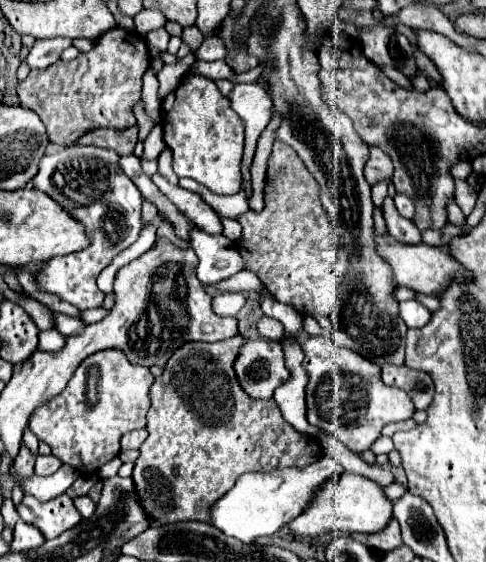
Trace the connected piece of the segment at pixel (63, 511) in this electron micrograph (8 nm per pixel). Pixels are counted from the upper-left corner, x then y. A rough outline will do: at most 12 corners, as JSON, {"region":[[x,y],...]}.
{"region":[[65,493],[47,503],[25,495],[17,511],[45,539],[81,521]]}

